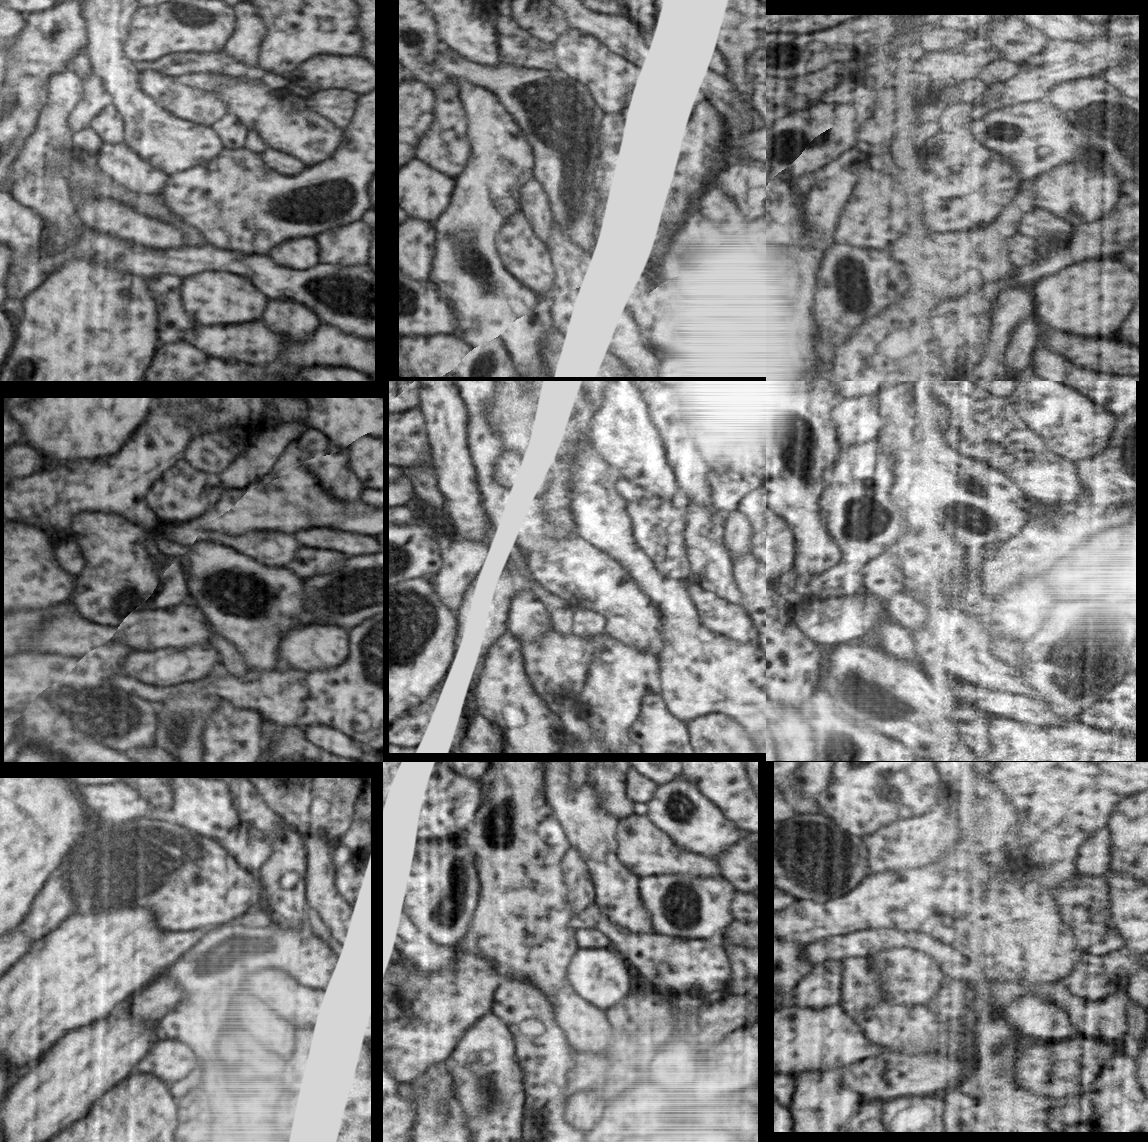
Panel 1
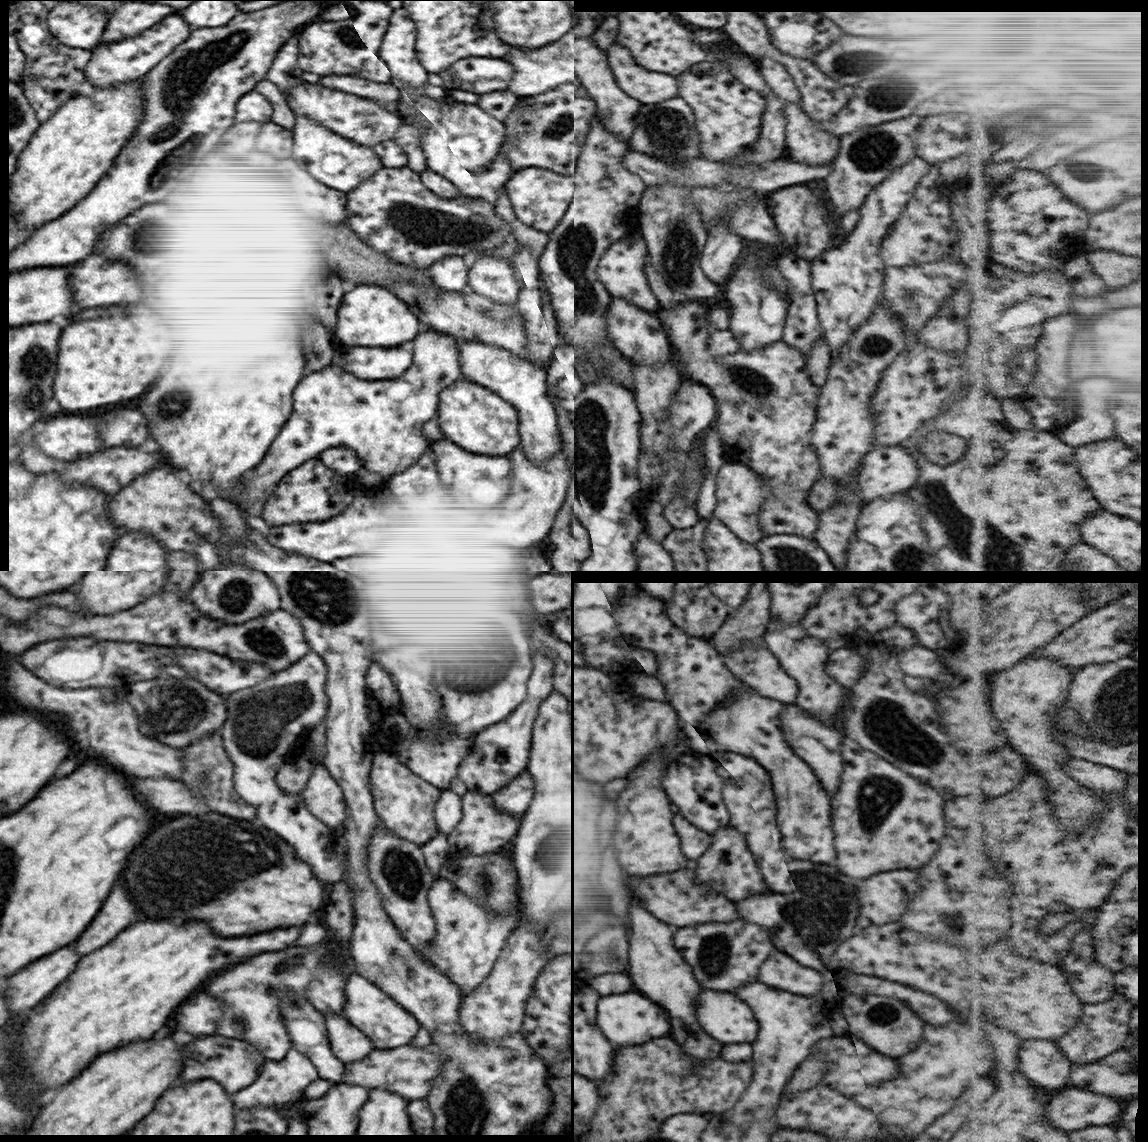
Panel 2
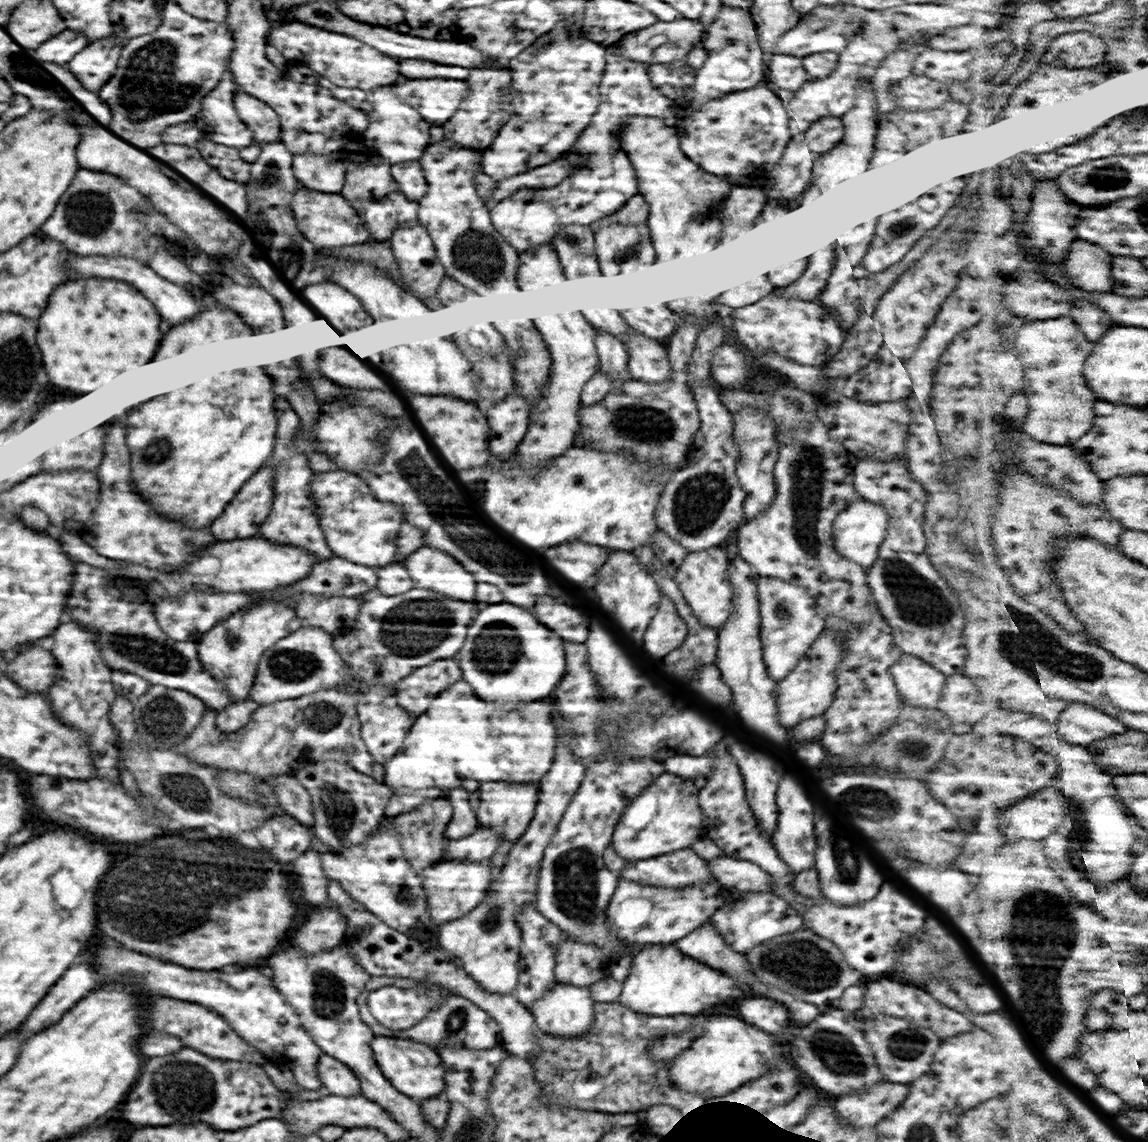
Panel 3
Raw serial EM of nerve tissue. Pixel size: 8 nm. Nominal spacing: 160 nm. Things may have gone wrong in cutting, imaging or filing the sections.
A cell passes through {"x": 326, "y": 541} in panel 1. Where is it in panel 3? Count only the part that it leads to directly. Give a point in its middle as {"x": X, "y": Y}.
{"x": 357, "y": 527}

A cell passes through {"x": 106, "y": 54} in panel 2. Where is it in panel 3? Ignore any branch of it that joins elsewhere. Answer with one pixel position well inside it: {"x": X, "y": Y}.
{"x": 94, "y": 67}

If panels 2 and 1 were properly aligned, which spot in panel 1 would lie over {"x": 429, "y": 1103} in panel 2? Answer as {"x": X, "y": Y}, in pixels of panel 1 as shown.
{"x": 402, "y": 1087}

